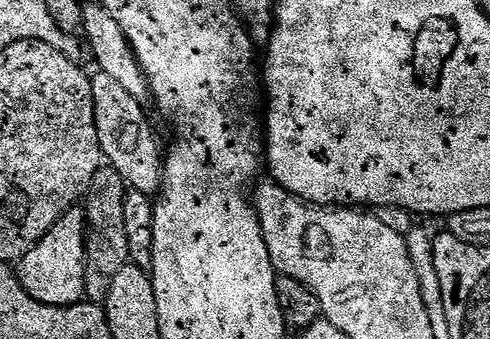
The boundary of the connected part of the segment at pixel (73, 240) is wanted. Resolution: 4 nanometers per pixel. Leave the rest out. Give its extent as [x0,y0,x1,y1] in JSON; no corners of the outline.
[17,214,85,308]

